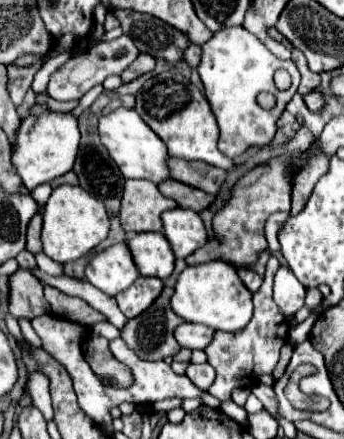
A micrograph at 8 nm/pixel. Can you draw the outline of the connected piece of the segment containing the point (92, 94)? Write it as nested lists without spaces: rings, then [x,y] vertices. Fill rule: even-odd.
[[[98,84],[98,86],[94,86],[94,88],[90,88],[90,90],[88,90],[88,94],[86,94],[86,96],[82,98],[82,102],[80,102],[80,106],[72,110],[72,114],[78,117],[78,114],[80,114],[82,110],[86,110],[86,106],[90,106],[90,104],[92,104],[92,102],[94,102],[94,100],[98,98],[98,94],[100,94],[102,90],[104,90],[104,88],[102,88],[100,84]]]

